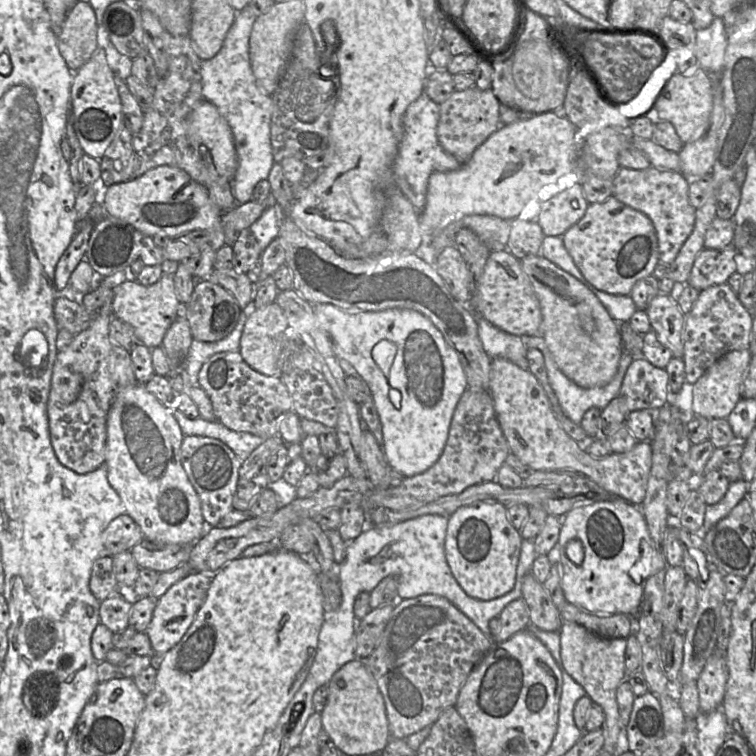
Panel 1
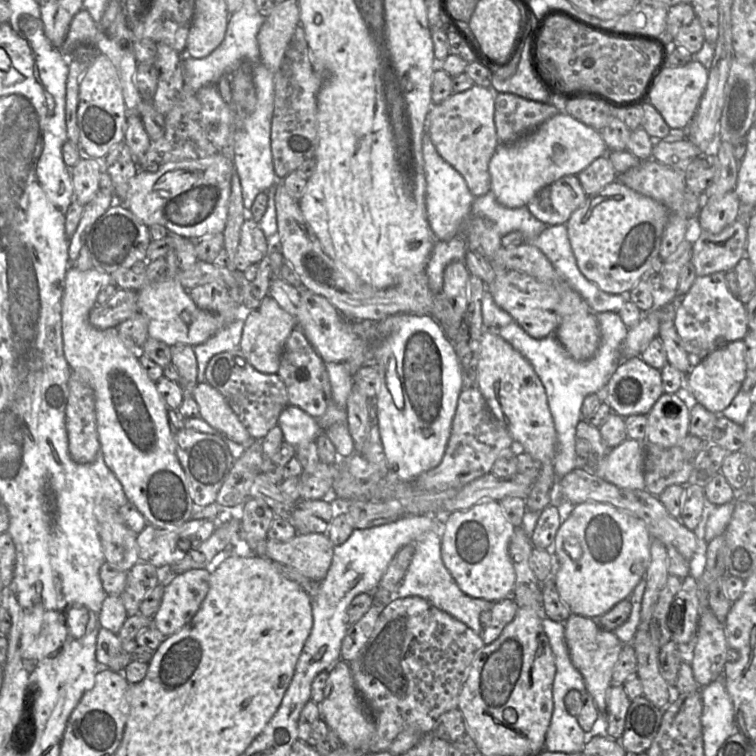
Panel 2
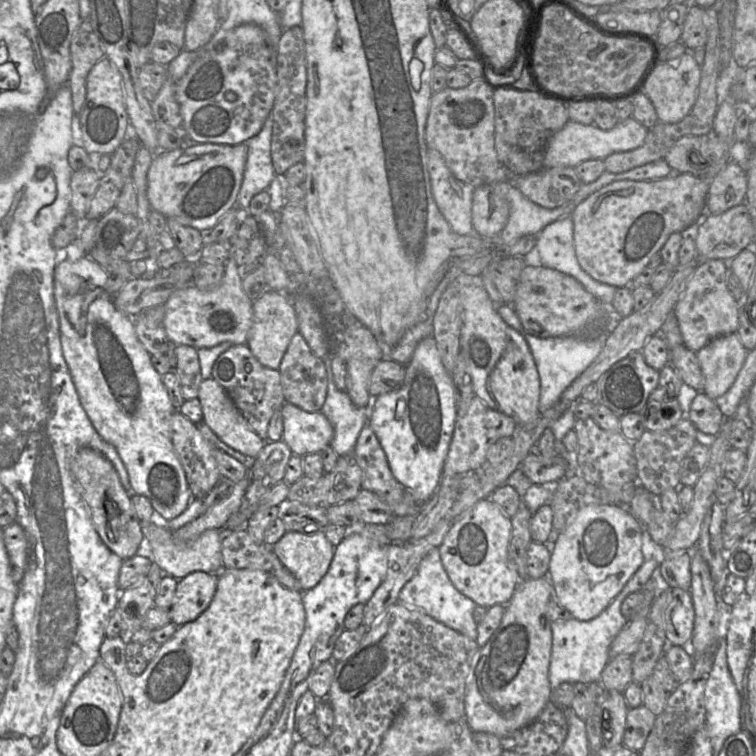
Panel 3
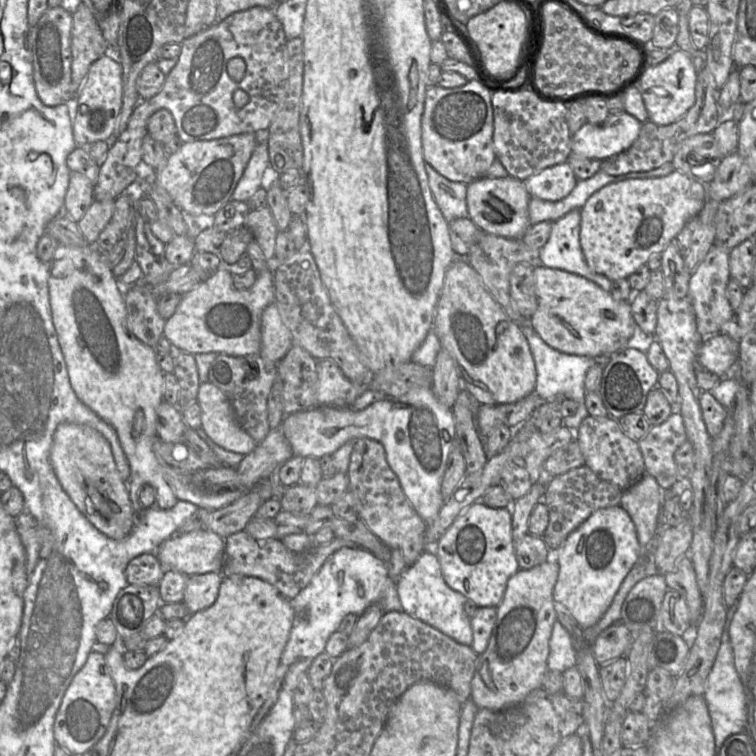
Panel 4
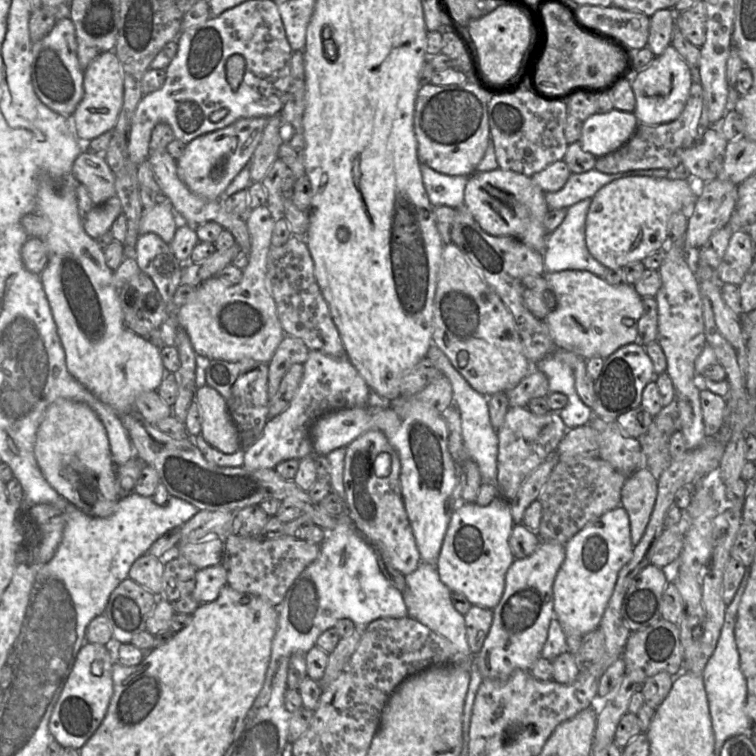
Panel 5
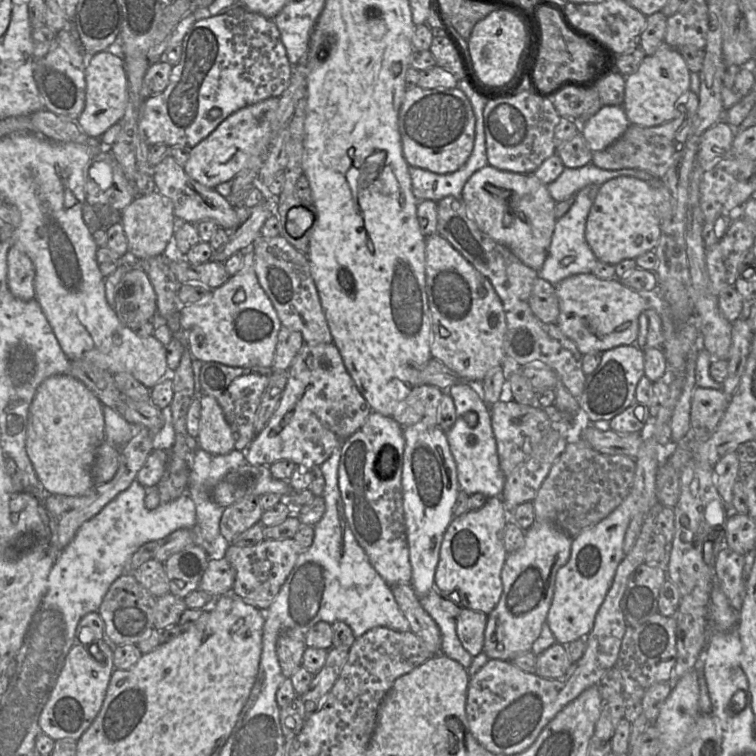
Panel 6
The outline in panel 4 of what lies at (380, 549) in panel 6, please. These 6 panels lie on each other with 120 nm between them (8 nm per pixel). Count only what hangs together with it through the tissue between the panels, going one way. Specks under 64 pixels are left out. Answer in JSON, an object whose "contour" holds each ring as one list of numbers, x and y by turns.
{"contour":[[373,439,355,441,348,467,349,490,356,497,359,518,390,549,399,549,408,566,426,551,426,522,404,494,397,475,390,468,384,446]]}

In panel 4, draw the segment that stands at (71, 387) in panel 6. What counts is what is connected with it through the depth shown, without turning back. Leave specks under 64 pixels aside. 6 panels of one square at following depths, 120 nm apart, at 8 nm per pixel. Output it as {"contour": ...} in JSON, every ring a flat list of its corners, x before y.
{"contour":[[60,424,53,436,50,463,63,490,96,529,113,540,131,533,136,513,128,483,120,478,110,444,100,432,85,425]]}

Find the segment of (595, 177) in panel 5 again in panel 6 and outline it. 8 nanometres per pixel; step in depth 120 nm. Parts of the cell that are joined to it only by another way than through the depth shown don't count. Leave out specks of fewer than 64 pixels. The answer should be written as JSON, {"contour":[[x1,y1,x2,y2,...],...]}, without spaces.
{"contour":[[591,162,579,168,565,167,561,175,555,181,547,185,547,189,557,203,575,195,589,184,601,186,605,182,618,177,635,177,643,181,660,179,642,170,605,170,598,168]]}

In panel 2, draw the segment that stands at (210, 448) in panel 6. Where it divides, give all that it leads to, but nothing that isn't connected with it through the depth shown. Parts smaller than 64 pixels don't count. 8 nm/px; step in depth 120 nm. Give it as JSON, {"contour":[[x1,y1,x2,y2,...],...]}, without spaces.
{"contour":[[206,381,196,385,192,396,199,406,200,417,223,436,245,446,254,440,224,396]]}

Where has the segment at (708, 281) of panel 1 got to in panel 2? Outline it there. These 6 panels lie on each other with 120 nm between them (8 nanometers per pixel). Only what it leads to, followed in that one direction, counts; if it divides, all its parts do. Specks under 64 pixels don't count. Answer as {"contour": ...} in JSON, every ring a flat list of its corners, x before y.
{"contour":[[690,219,689,232,693,238,691,262,697,276,733,271,737,263,746,257,747,225,741,219,737,219,718,234,700,230,697,227,697,220]]}

